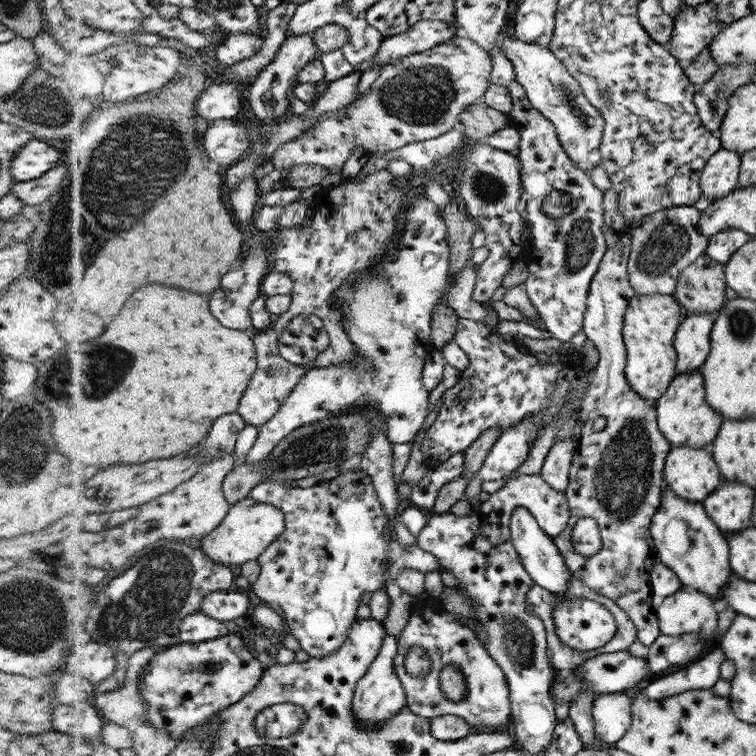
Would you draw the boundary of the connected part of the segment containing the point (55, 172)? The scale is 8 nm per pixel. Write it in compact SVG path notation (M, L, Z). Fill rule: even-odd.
M64 164L55 166L40 176L40 178L16 182L9 193L14 193L25 204L41 205L60 186L64 174L66 174L66 166Z

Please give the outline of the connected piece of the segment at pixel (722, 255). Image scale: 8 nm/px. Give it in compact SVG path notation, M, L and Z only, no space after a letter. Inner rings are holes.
M728 229L710 238L706 256L714 262L726 265L731 258L750 241L751 236L746 231Z

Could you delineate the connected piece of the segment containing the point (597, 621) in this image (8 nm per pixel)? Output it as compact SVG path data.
M593 600L559 601L553 614L559 639L574 650L594 651L613 640L617 631L613 614Z

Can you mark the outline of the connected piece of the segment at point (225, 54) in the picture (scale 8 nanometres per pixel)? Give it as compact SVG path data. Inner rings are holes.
M232 32L217 48L217 58L224 67L254 58L262 48L265 40L254 33Z

